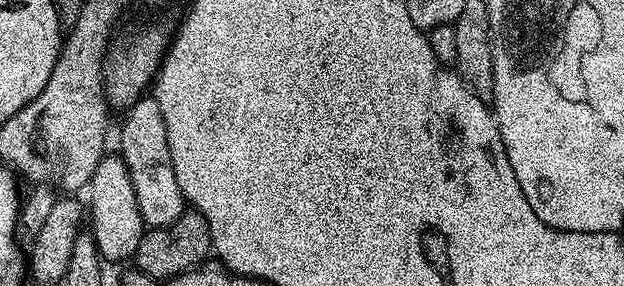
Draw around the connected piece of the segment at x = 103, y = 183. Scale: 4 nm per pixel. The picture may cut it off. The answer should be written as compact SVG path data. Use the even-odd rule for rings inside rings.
M103 156L88 186L88 194L90 193L88 225L94 234L99 257L107 262L129 262L134 256L136 247L140 247L144 226L140 207L136 207L136 187L132 187L132 175L121 156L110 156Z

